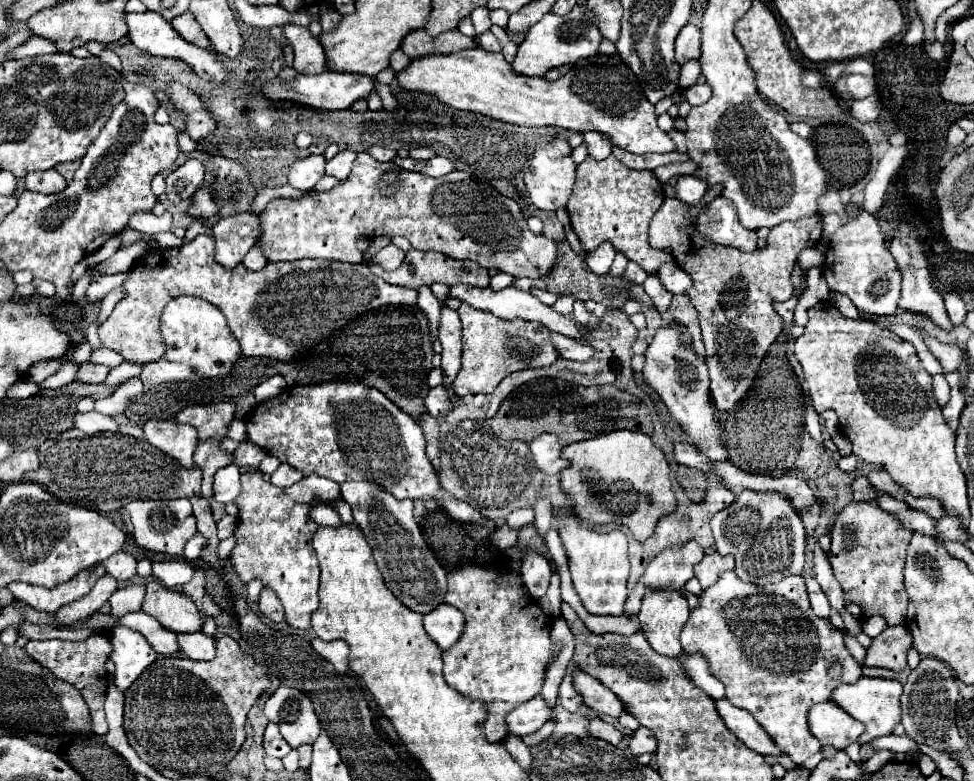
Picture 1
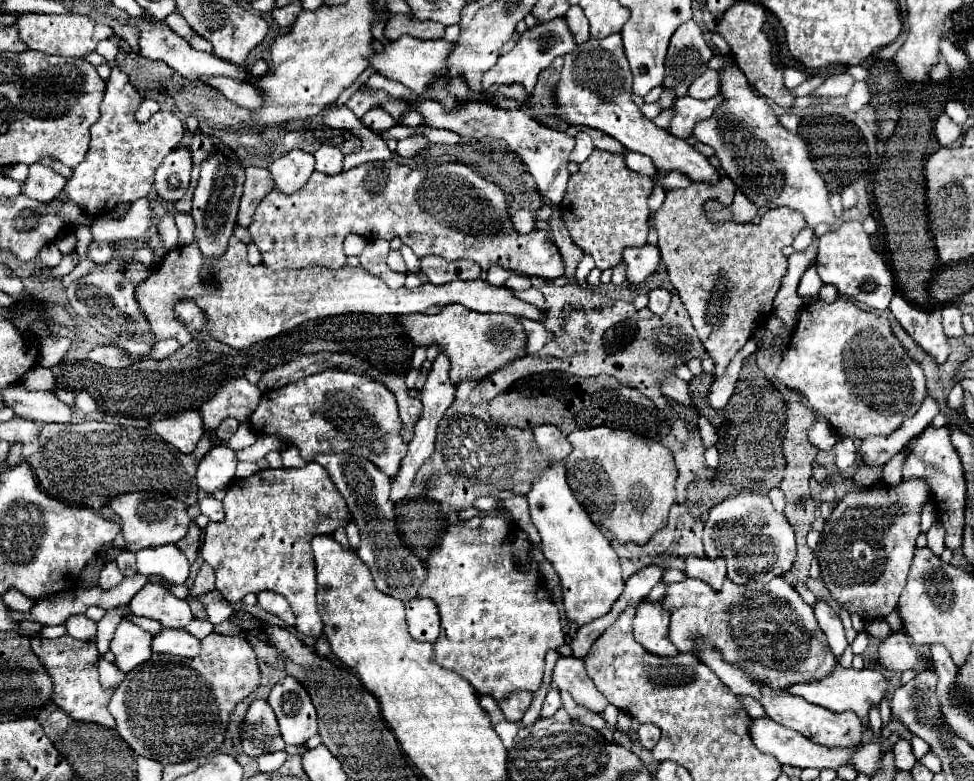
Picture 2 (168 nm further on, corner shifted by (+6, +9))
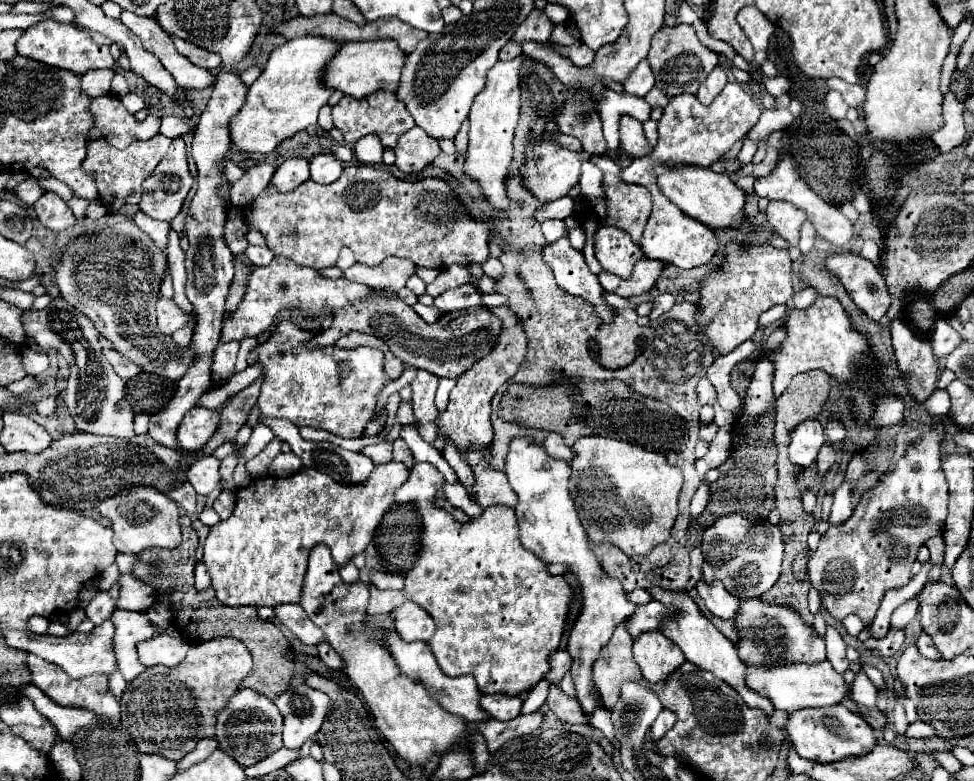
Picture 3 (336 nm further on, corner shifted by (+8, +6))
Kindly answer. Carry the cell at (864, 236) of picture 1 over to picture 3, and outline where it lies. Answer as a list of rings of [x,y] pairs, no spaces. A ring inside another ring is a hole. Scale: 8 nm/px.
[[[857,252],[827,254],[823,262],[829,276],[835,276],[851,300],[873,320],[881,320],[891,304],[891,294],[887,290],[881,270],[871,262],[861,258]]]

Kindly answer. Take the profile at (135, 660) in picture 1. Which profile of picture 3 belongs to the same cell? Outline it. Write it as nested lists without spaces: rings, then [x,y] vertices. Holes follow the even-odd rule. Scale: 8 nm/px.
[[[115,610],[113,612],[113,624],[115,624],[115,636],[113,636],[113,650],[117,656],[117,666],[127,682],[137,678],[141,672],[145,672],[145,666],[137,658],[137,642],[153,638],[153,626],[145,614],[139,612],[127,612],[127,610]]]

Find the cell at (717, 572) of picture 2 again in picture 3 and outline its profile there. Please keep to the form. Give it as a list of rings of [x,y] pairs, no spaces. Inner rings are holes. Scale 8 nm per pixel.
[[[699,580],[695,584],[695,590],[705,600],[705,606],[709,608],[711,614],[715,614],[723,620],[731,620],[735,616],[735,612],[739,608],[739,600],[723,588],[723,582],[713,580],[711,584],[707,584],[705,580]]]

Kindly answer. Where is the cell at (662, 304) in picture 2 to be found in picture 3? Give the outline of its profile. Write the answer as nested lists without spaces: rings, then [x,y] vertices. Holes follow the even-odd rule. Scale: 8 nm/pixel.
[[[661,294],[661,296],[657,296],[653,300],[653,310],[651,310],[649,318],[651,320],[657,320],[661,314],[665,314],[667,310],[671,310],[673,304],[675,304],[675,296],[673,294]]]

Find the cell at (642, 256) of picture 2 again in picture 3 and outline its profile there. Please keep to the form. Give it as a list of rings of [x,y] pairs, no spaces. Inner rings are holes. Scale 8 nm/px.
[[[603,226],[597,230],[595,256],[603,270],[623,278],[631,276],[635,264],[645,258],[643,250],[631,242],[627,232],[613,226]]]

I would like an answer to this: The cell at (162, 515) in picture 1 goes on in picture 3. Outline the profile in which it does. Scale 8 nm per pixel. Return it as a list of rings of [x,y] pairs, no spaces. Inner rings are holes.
[[[139,486],[139,488],[129,488],[119,494],[115,494],[109,500],[103,500],[97,508],[101,516],[109,518],[113,522],[113,544],[119,552],[129,552],[129,554],[139,554],[147,548],[175,548],[181,544],[183,534],[179,526],[179,506],[165,494],[149,488],[149,486]]]

